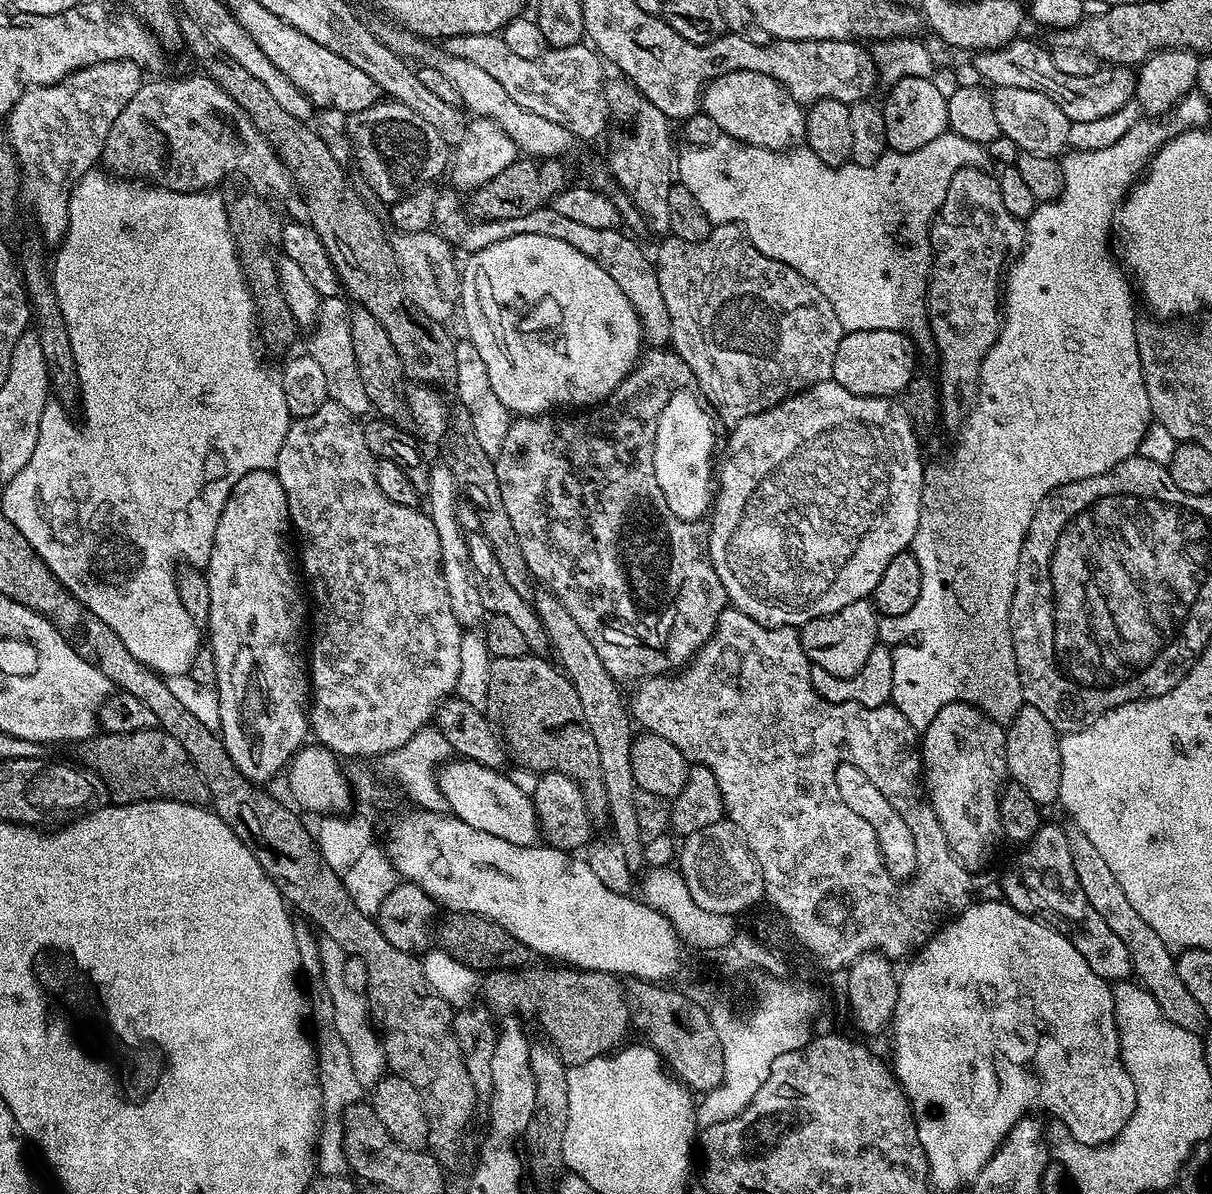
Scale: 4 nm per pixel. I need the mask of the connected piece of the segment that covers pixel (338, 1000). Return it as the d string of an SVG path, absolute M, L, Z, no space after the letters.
M321 935L320 945L320 975L324 988L328 991L330 1011L332 1013L331 1027L338 1034L338 1038L344 1044L344 1051L350 1054L350 1070L356 1076L356 1084L368 1084L374 1086L386 1072L384 1059L384 1045L372 1023L372 1017L368 1011L368 1002L363 992L355 992L346 984L343 977L346 962L349 956L343 952L342 947L334 942L333 938Z

